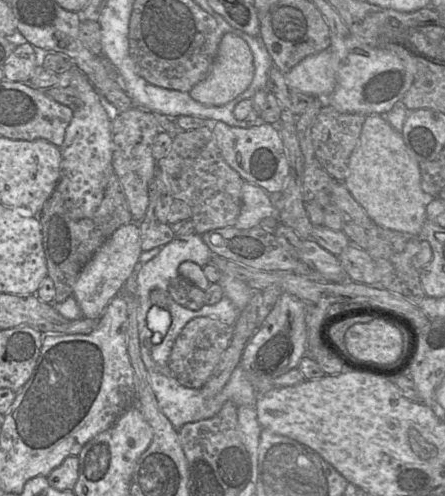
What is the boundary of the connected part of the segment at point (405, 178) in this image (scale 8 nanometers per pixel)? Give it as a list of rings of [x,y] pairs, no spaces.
[[[384,115],[366,116],[358,143],[348,161],[344,184],[375,225],[420,235],[426,220],[426,205],[429,202],[429,197],[421,186],[420,164],[407,149],[401,133],[391,127]]]

